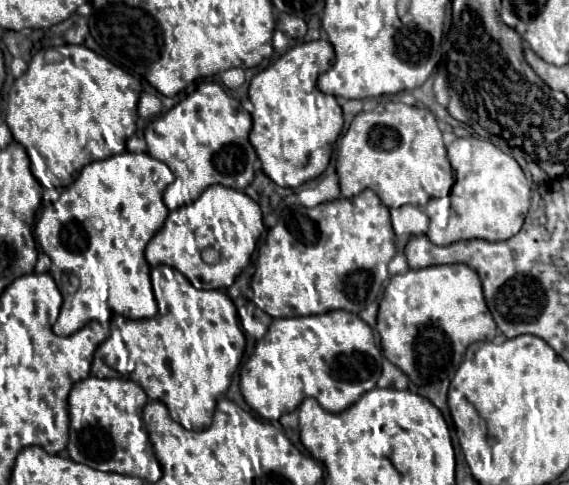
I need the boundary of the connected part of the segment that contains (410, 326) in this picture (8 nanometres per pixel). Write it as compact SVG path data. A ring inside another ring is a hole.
M437 265L437 267L425 267L425 269L417 269L417 271L409 269L407 273L393 275L391 281L389 281L389 285L387 285L387 289L385 289L385 293L383 293L383 299L381 299L379 303L376 322L376 330L378 334L381 335L383 355L387 357L387 361L391 361L393 365L397 365L397 367L409 377L409 381L411 381L413 385L419 385L419 387L455 375L455 371L459 369L461 359L463 359L463 355L465 355L465 349L467 349L471 343L475 343L475 341L491 341L491 339L495 337L495 329L497 329L497 325L495 325L495 321L493 321L493 317L491 317L491 313L489 313L489 309L487 309L487 305L485 305L485 299L483 299L481 281L479 281L477 273L475 273L471 267L467 267L467 265Z

